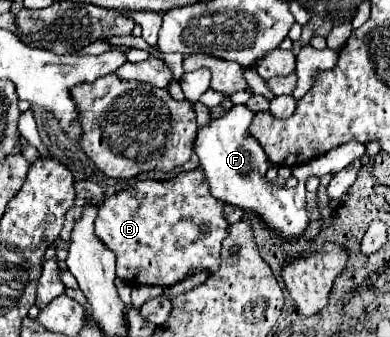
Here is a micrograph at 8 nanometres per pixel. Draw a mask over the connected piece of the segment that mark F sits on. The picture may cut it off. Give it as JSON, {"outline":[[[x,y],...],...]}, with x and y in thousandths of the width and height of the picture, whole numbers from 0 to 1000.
{"outline":[[[631,309],[595,315],[595,326],[585,326],[574,344],[544,350],[528,374],[508,380],[508,398],[497,415],[497,451],[513,469],[513,499],[538,546],[544,582],[554,582],[569,599],[600,605],[610,617],[662,629],[672,641],[672,653],[692,677],[703,677],[718,700],[759,706],[779,688],[779,677],[790,665],[779,534],[790,522],[828,522],[849,510],[856,519],[872,504],[882,504],[892,493],[892,457],[897,457],[897,481],[908,481],[938,451],[938,433],[923,433],[918,421],[892,421],[892,427],[867,433],[862,445],[846,445],[826,466],[795,475],[790,487],[751,493],[749,499],[759,501],[749,501],[749,519],[762,528],[764,549],[759,558],[738,564],[738,558],[708,552],[677,528],[695,484],[687,478],[687,463],[677,457],[672,433],[636,392],[646,350],[651,350],[651,332]]]}

